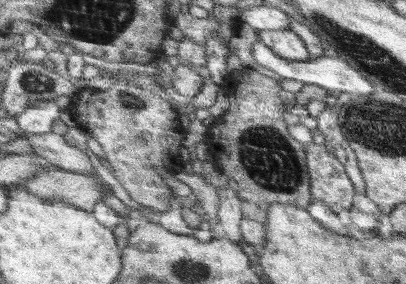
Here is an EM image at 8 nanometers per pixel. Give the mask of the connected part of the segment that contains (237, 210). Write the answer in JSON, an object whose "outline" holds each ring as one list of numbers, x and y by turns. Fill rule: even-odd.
{"outline":[[227,185,219,188,219,194,221,194,222,200,219,219,223,229,223,237,237,243,242,239,240,223,244,216,242,215,241,201,236,191]]}

